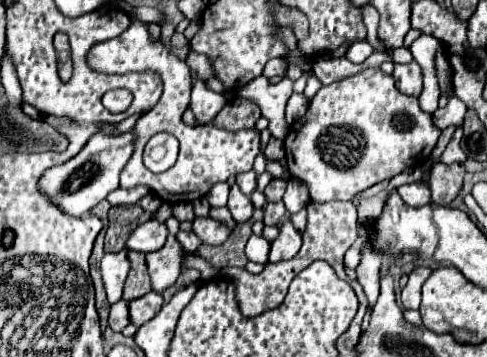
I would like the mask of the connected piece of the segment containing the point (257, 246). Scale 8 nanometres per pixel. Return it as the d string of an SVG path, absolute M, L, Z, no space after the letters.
M252 234L245 247L245 254L248 256L248 260L266 264L268 262L268 252L270 252L270 242L264 240L262 236Z

